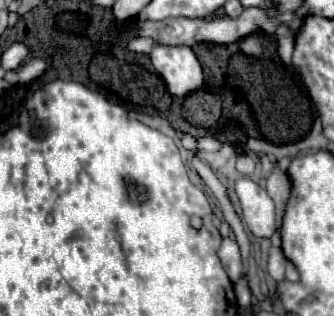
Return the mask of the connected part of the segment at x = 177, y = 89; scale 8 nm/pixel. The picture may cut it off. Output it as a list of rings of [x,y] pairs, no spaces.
[[[155,44],[151,62],[167,82],[167,88],[173,96],[183,98],[203,86],[201,64],[189,46]]]

